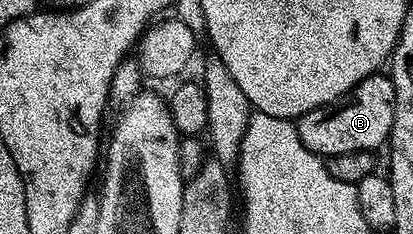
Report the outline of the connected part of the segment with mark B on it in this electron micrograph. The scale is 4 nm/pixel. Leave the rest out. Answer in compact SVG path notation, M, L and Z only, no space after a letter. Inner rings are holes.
M389 75L369 76L336 102L308 110L308 114L298 117L300 142L310 152L323 158L332 154L352 154L352 150L374 152L389 141L395 110L396 90Z

